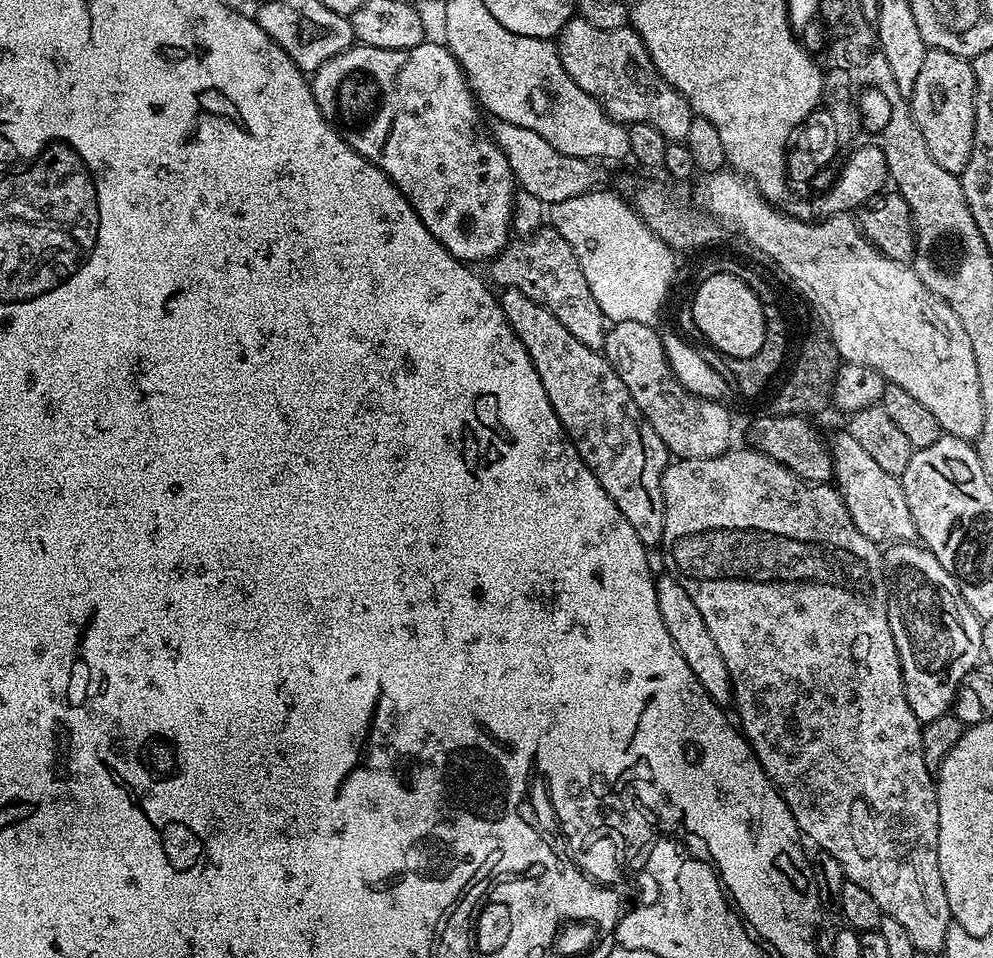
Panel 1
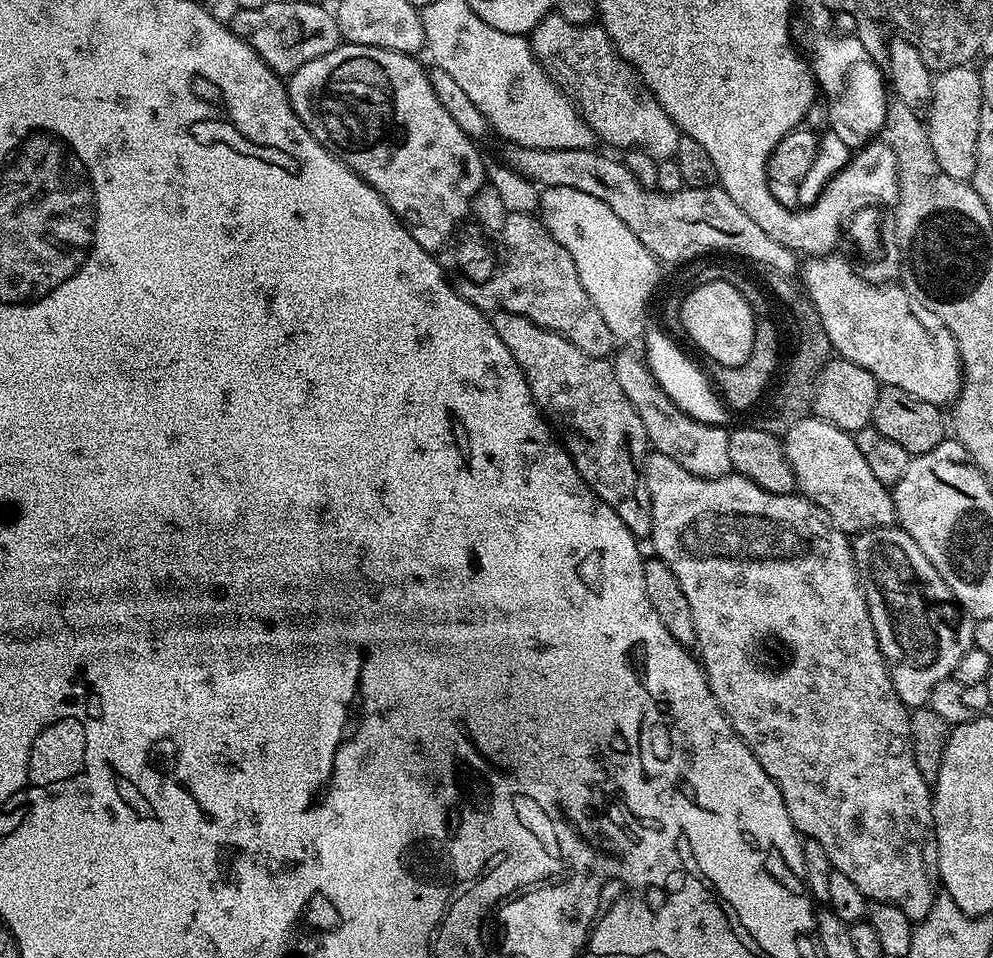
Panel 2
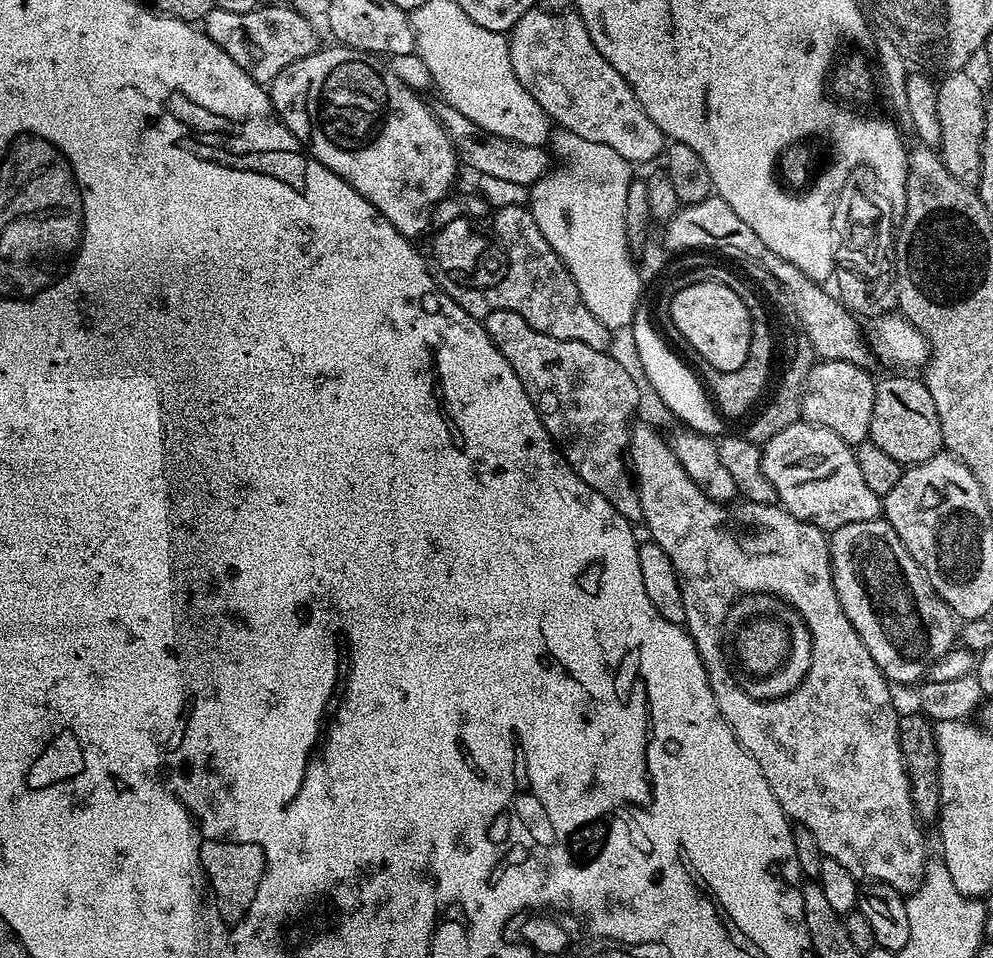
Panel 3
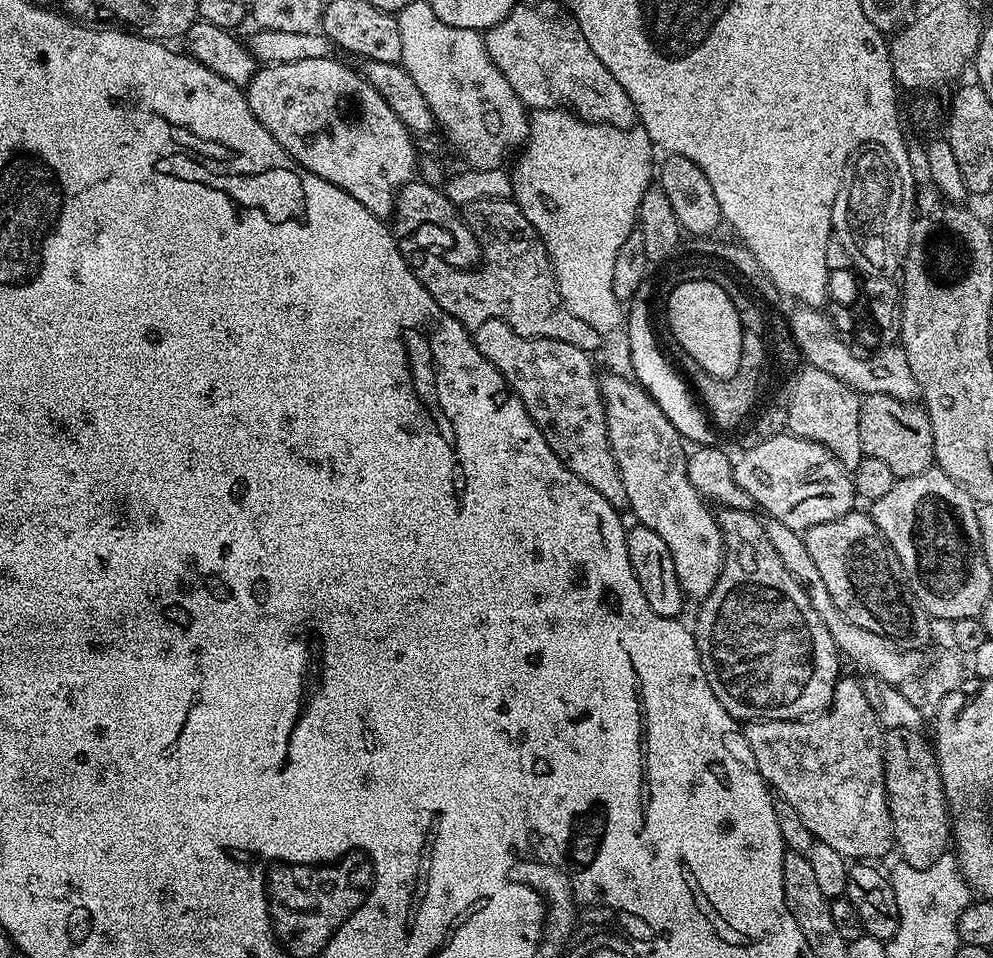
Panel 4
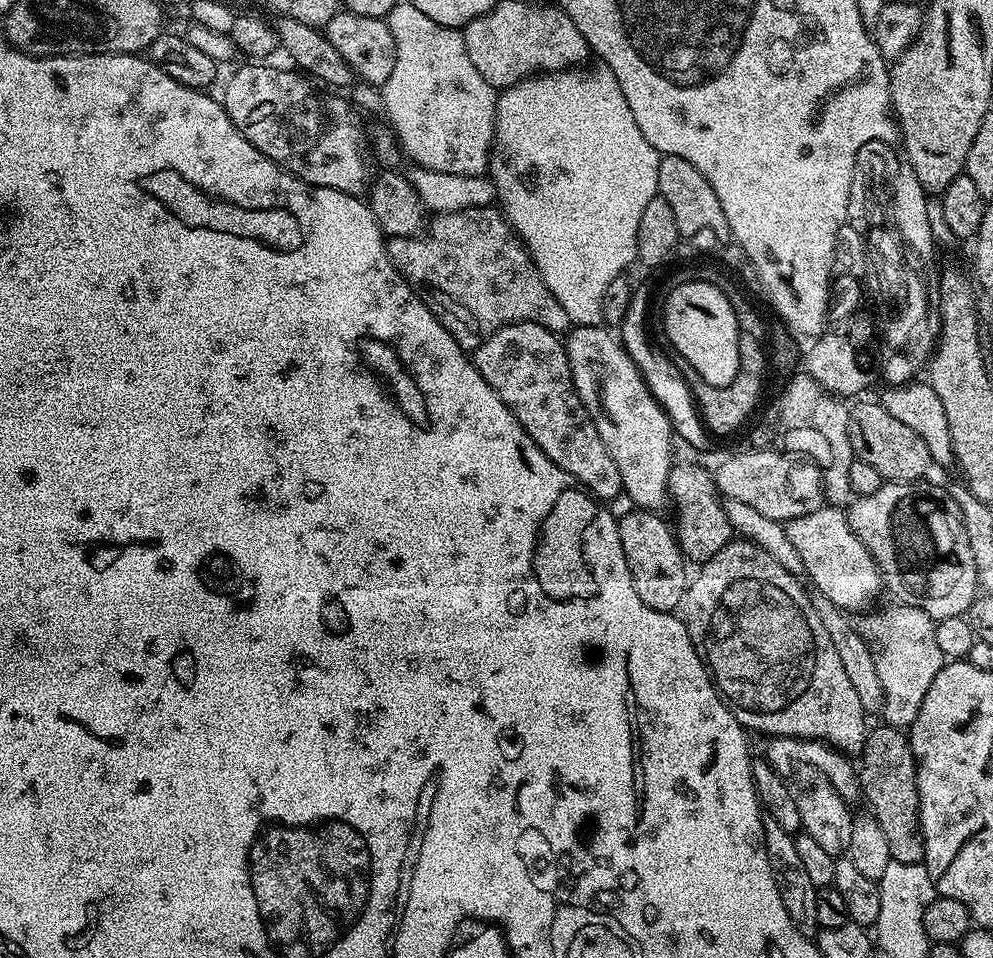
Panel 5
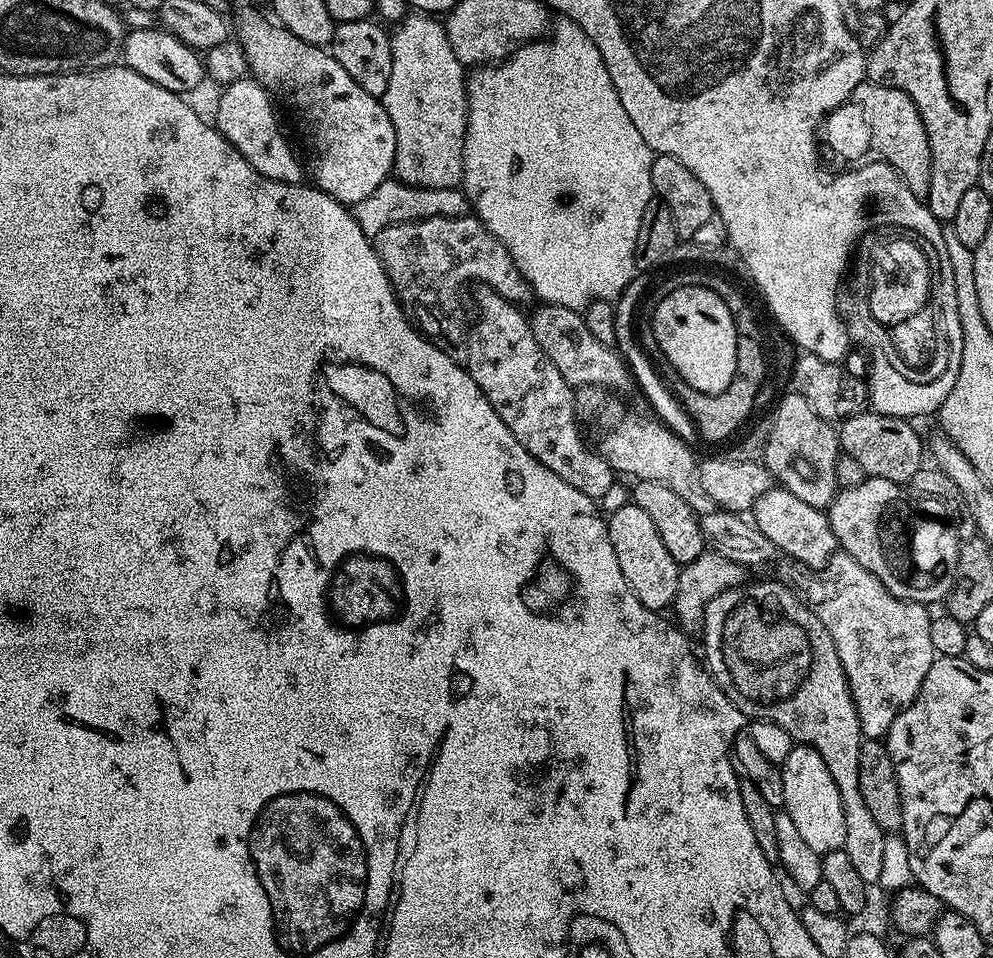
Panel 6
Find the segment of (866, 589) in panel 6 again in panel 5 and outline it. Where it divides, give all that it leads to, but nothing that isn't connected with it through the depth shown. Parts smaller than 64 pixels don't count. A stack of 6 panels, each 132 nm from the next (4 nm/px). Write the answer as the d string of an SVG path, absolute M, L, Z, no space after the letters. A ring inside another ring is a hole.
M897 603L895 607L885 612L869 611L863 617L865 620L859 621L858 627L860 635L876 654L878 682L882 682L884 691L883 723L907 730L912 727L914 718L918 718L922 698L926 698L926 690L930 690L930 682L934 682L938 670L944 667L946 657L942 650L938 650L936 621L930 614L909 604Z

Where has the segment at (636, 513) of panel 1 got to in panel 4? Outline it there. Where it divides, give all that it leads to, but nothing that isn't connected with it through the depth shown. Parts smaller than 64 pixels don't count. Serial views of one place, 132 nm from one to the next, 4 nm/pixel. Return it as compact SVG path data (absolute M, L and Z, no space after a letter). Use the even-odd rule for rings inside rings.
M491 320L482 322L472 332L472 340L478 346L478 354L506 378L506 382L512 387L512 392L518 394L522 406L530 414L530 418L542 430L550 450L567 466L582 482L594 486L610 506L618 510L628 508L626 498L626 486L622 486L622 474L618 470L618 462L612 453L612 447L608 441L608 427L606 426L606 414L604 413L604 399L600 393L600 381L598 371L592 365L593 357L587 352L578 350L578 346L570 346L570 342L558 342L550 338L522 338L504 320Z

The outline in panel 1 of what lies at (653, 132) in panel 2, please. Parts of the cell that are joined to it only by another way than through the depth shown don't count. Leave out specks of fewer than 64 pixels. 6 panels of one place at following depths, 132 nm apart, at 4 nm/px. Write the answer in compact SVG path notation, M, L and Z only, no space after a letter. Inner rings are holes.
M573 18L560 31L555 46L566 74L570 74L570 78L574 78L586 94L593 96L604 107L611 120L625 126L649 124L669 142L684 141L694 115L692 108L688 105L688 99L674 90L662 74L658 74L635 28L625 26L598 30L598 26L590 26L590 22Z

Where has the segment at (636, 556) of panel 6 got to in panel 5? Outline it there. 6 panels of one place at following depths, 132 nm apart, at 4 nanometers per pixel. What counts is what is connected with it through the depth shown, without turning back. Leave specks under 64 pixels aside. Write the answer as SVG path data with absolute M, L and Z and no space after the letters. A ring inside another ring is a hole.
M631 510L618 520L618 538L622 542L622 554L626 554L626 566L630 566L630 574L634 578L634 590L638 590L638 598L659 612L675 613L684 603L690 583L690 572L684 569L686 557L680 550L675 531L663 520L663 515L647 510Z

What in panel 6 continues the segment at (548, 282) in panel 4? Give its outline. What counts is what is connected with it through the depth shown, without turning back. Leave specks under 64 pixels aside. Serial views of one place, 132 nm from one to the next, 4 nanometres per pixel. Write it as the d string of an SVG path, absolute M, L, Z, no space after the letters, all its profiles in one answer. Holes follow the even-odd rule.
M475 214L462 218L426 218L414 222L402 222L386 226L374 237L374 247L382 266L388 275L388 281L396 292L396 299L404 305L413 324L423 332L424 337L438 350L450 354L454 362L464 364L468 359L468 330L470 312L464 309L464 287L473 280L473 285L493 288L502 298L511 300L517 306L524 306L528 299L533 299L532 287L518 270L510 250L486 230L486 226Z

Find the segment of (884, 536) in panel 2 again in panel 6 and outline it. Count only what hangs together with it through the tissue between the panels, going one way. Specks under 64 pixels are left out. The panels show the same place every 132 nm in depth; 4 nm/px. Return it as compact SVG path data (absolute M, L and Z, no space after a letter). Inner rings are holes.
M768 488L766 494L756 500L750 516L756 528L770 538L776 549L792 556L788 558L803 564L805 568L823 569L830 557L838 551L834 530L830 530L827 511L794 498L794 494L790 494L790 490L785 488Z

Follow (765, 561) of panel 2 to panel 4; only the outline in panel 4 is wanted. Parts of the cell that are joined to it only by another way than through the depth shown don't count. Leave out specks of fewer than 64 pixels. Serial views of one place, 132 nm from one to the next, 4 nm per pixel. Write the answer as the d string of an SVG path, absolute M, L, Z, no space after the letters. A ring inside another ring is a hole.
M612 372L609 376L601 375L599 381L600 393L604 399L608 441L618 462L618 470L622 474L622 486L626 486L628 508L637 516L635 519L639 523L654 530L654 534L658 534L658 538L666 542L666 547L670 550L670 558L674 558L674 570L678 574L678 582L685 597L693 602L705 600L710 590L714 590L720 567L724 564L724 533L716 522L713 509L708 509L711 507L704 497L694 490L694 486L690 486L689 453L684 452L685 441L640 384L635 379L628 376L627 378ZM841 675L836 681L832 703L815 718L753 720L743 728L744 740L752 751L751 763L773 793L798 810L813 841L838 850L849 862L876 862L879 856L893 851L892 819L884 785L884 737L859 679Z

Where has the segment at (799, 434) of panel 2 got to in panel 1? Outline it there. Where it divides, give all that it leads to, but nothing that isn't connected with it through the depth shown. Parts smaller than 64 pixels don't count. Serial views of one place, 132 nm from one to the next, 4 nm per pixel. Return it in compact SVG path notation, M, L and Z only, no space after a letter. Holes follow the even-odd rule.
M840 430L830 440L832 454L832 475L834 487L840 493L842 502L858 530L873 544L885 542L912 542L917 539L914 518L910 518L910 506L906 506L906 494L897 477L886 474L871 460L870 454L850 438L847 430Z

